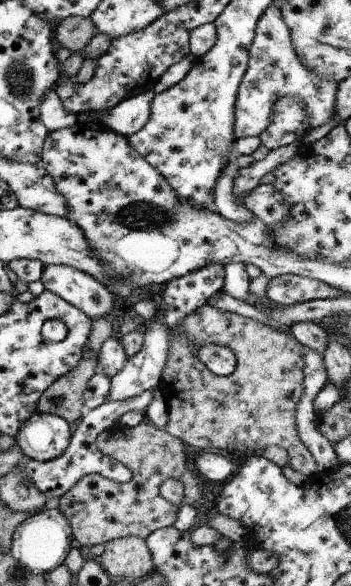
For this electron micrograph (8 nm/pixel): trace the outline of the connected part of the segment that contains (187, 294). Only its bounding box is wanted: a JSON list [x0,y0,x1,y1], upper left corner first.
[162,264,224,329]

